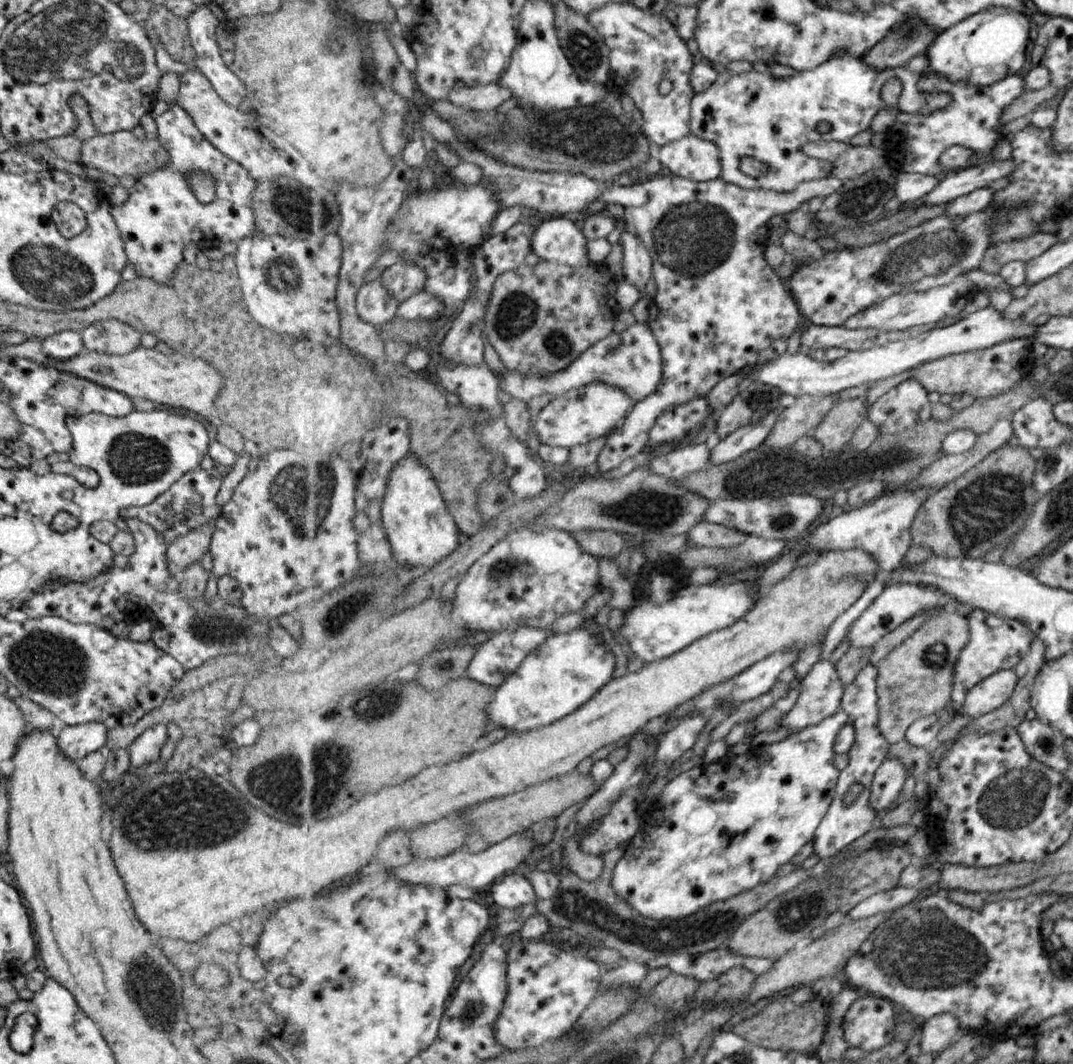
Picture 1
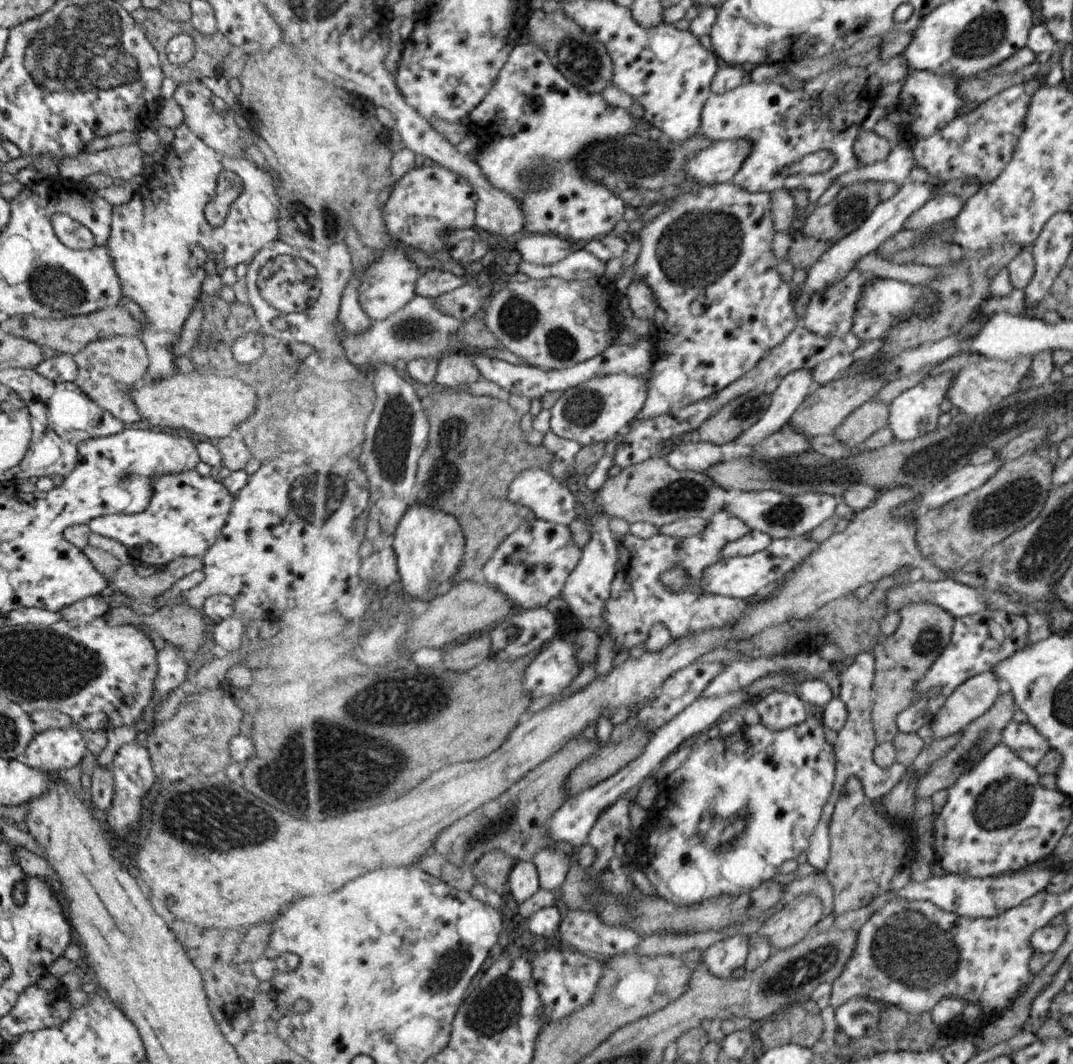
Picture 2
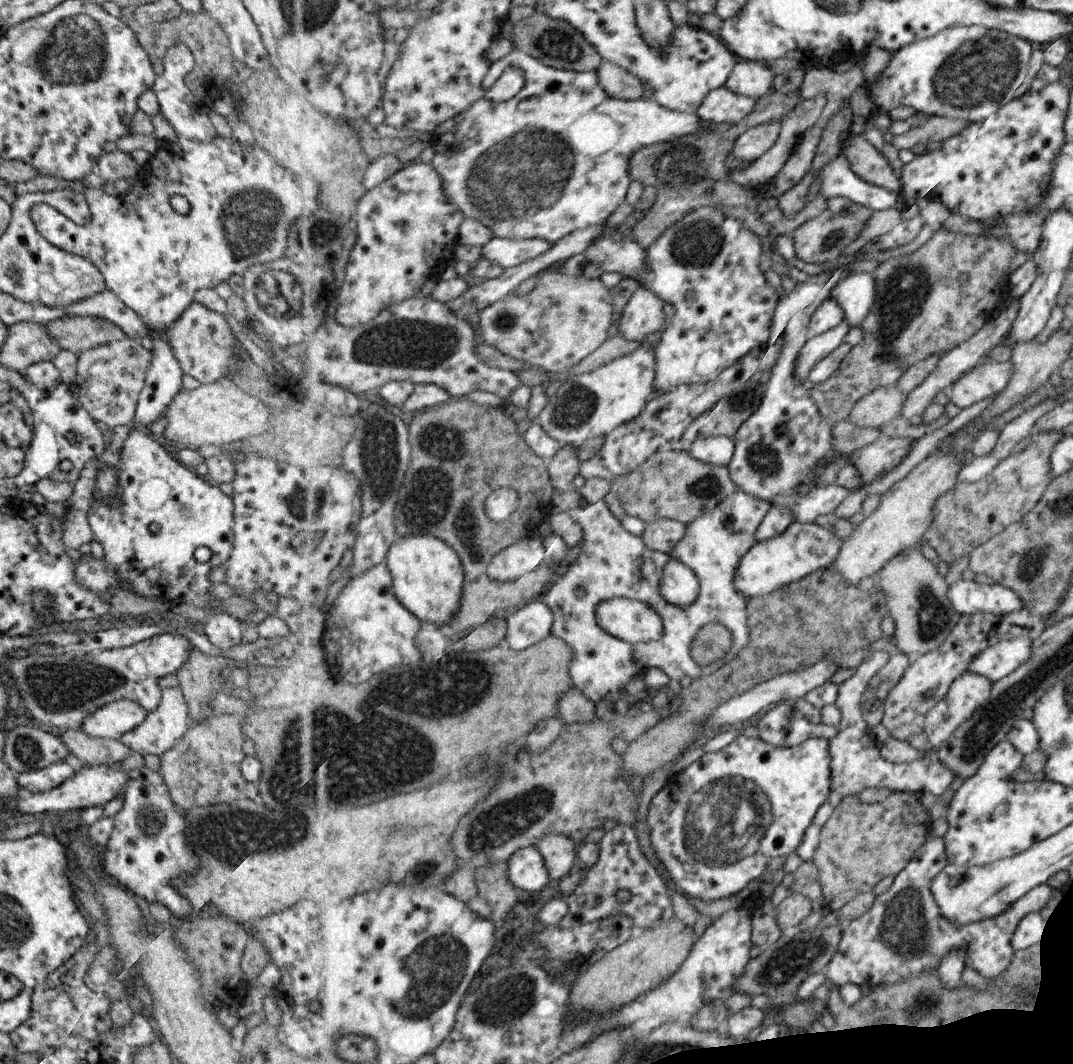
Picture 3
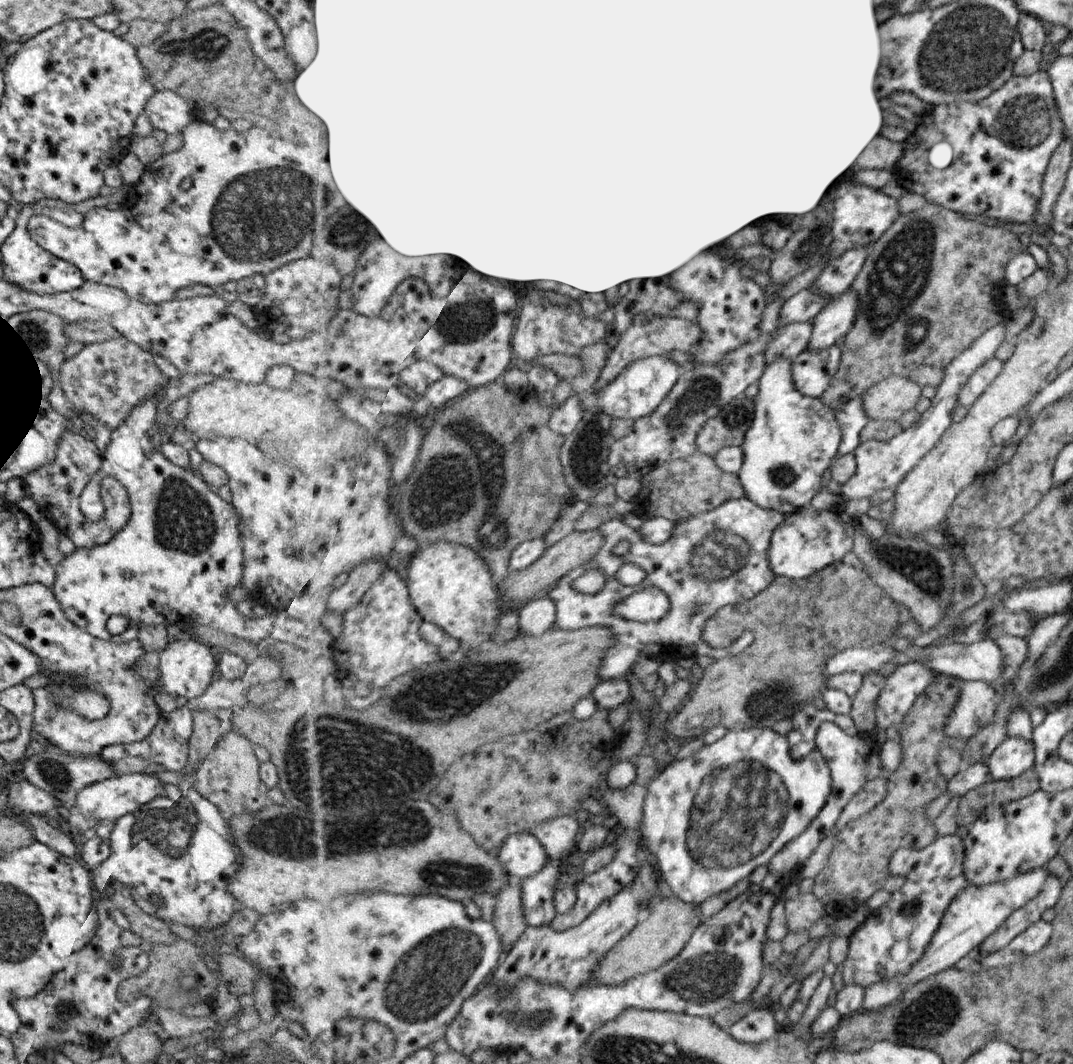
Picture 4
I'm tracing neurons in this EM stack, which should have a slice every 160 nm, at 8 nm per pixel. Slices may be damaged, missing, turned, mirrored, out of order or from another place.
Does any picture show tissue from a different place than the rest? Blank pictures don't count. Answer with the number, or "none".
none

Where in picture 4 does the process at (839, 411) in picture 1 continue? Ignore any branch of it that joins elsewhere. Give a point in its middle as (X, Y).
(892, 400)

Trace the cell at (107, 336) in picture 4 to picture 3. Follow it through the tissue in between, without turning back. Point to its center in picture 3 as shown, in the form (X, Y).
(74, 335)

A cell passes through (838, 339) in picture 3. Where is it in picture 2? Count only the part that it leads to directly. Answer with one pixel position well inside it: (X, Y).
(793, 389)

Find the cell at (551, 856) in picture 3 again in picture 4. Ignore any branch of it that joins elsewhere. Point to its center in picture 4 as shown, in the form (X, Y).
(559, 834)

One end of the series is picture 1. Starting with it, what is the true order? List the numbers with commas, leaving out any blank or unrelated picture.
1, 2, 3, 4

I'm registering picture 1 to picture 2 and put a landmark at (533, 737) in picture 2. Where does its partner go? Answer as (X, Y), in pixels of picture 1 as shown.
(524, 750)

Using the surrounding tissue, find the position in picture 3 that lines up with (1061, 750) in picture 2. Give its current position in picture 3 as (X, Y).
(1064, 741)

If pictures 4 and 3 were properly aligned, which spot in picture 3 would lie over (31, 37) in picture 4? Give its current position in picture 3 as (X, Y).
(30, 21)

